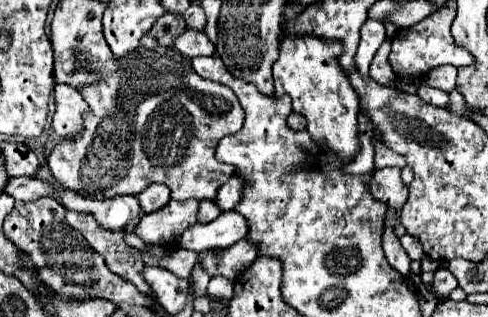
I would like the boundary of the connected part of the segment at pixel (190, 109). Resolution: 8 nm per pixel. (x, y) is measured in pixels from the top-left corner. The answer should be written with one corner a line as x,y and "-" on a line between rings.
137,47
119,59
115,73
95,85
85,85
81,95
91,107
91,113
85,115
81,139
55,145
47,157
47,165
61,187
81,193
83,197
111,199
115,195
139,195
151,183
163,183
171,189
171,199
175,201
187,201
191,197
213,201
217,189
235,173
233,165
223,165
215,159
215,147
221,137
241,129
243,107
229,87
199,77
191,67
191,59
175,53
175,49

